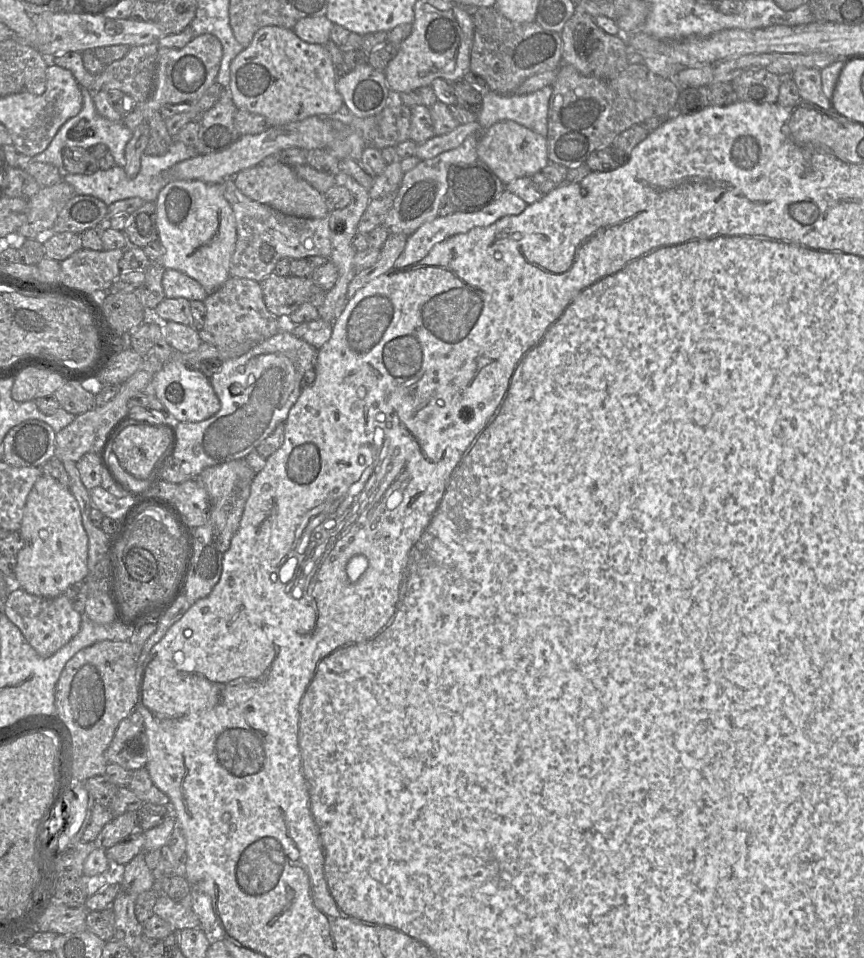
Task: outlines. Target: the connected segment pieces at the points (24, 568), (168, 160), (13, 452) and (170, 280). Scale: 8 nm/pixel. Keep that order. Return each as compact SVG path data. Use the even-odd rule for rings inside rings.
M43 473L33 485L18 532L24 546L16 555L12 585L31 595L55 598L88 576L88 536L82 525L78 503L70 489L63 487L51 475Z
M175 139L170 149L164 155L153 156L143 153L140 170L134 178L127 176L124 167L114 165L108 170L98 169L95 173L90 175L63 173L62 181L70 184L76 195L94 196L103 201L106 205L132 197L142 198L145 202L155 202L160 190L172 181L169 177L169 170L175 164L198 155L199 153L195 147L189 147Z
M24 421L6 434L2 461L13 467L43 467L55 455L56 434L43 421Z
M165 269L162 286L165 298L169 299L185 298L189 301L204 303L208 296L208 292L196 280L173 269Z

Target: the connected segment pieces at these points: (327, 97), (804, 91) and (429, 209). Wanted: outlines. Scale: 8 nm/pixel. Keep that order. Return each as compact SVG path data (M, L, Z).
M266 26L232 61L228 92L237 109L267 118L271 126L296 122L311 116L331 117L344 104L337 90L338 76L324 45L301 40L293 29Z
M800 67L795 69L789 76L796 83L801 100L811 102L822 109L832 109L831 101L824 95L822 90L819 69Z
M478 131L468 136L459 147L443 152L432 159L421 160L412 170L404 174L393 206L382 224L390 234L410 236L421 225L438 216L441 201L447 195L450 170L478 160L477 145L481 134L482 131Z

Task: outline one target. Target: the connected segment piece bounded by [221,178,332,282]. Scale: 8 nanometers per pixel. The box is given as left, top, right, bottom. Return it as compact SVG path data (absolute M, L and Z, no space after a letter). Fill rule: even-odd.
M233 178L226 179L221 185L223 195L234 212L237 229L236 247L229 267L230 277L261 282L273 273L282 258L296 260L319 256L329 259L332 252L329 214L321 219L288 216L246 197L236 187Z

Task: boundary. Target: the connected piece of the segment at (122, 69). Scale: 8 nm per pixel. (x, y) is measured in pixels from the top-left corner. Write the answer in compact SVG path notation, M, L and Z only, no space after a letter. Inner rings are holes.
M157 43L130 47L128 53L121 59L105 66L103 71L92 74L83 65L82 53L69 51L49 59L52 63L72 72L78 84L90 92L109 91L117 89L131 95L137 103L146 101L152 94L156 83L159 46Z

